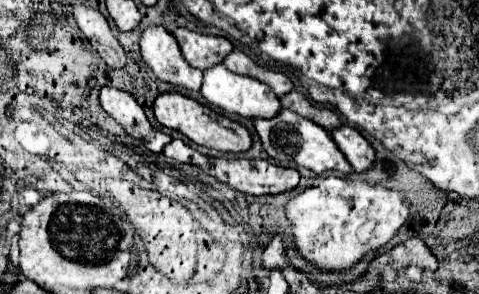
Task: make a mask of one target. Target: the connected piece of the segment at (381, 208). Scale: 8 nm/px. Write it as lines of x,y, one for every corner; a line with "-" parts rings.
328,176
320,186
306,188
292,198
286,204
286,216
294,226
292,234
302,256
314,260
318,268
344,270
356,264
366,252
384,246
408,220
410,208
400,192
386,186

